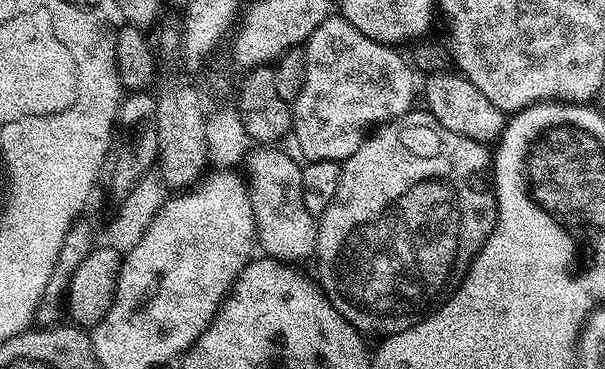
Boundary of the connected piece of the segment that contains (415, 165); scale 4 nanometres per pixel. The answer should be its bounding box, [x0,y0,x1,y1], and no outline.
[317,111,497,339]

